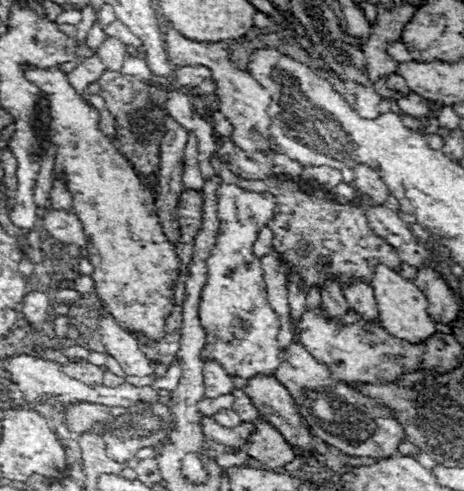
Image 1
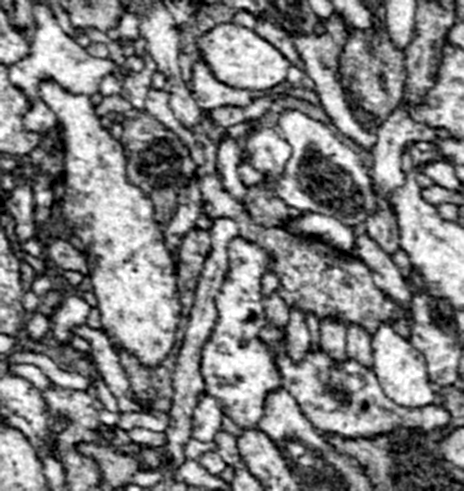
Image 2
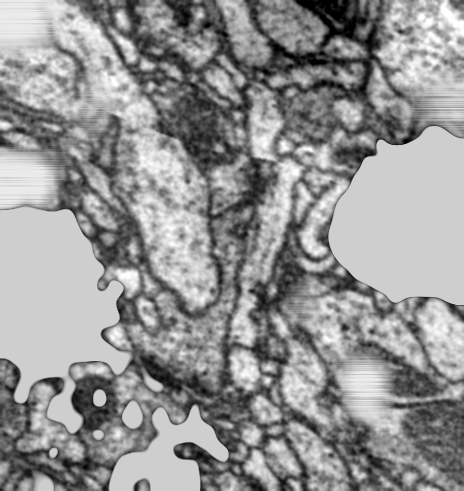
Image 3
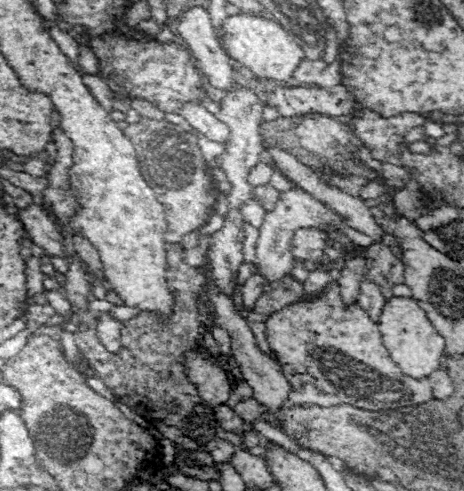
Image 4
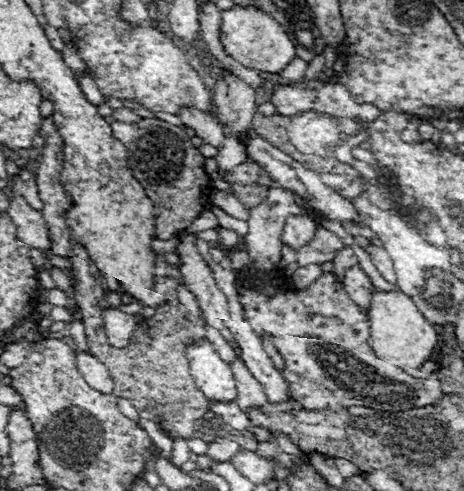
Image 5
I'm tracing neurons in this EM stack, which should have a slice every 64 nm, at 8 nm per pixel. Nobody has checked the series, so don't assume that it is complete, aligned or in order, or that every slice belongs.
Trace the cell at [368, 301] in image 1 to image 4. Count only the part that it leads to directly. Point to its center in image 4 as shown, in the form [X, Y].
[371, 299]

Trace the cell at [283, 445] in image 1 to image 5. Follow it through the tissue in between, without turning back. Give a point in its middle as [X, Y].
[258, 469]

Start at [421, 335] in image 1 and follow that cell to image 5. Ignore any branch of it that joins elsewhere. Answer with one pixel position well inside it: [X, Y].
[400, 337]

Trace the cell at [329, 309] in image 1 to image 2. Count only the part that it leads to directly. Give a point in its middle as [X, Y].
[333, 333]

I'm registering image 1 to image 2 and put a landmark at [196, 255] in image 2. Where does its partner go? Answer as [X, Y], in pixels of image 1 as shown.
[186, 210]

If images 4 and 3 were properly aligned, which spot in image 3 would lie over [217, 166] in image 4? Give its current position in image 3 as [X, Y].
[240, 136]

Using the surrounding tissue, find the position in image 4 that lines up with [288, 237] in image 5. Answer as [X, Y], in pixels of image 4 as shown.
[298, 240]

